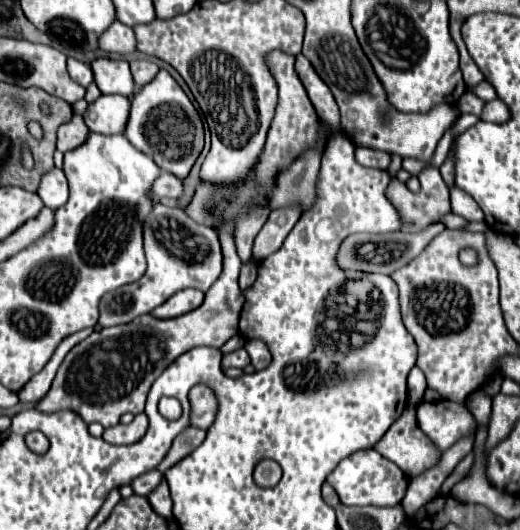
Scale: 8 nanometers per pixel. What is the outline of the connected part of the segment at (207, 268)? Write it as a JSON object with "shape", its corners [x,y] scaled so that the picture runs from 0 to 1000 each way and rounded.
{"shape":[[[306,381],[294,385],[287,411],[279,411],[275,472],[283,487],[283,513],[263,532],[233,540],[194,562],[194,615],[244,611],[263,596],[287,592],[294,581],[310,577],[329,555],[352,543],[379,543],[398,551],[429,509],[429,479],[417,438],[371,419],[348,392],[325,392]]]}

